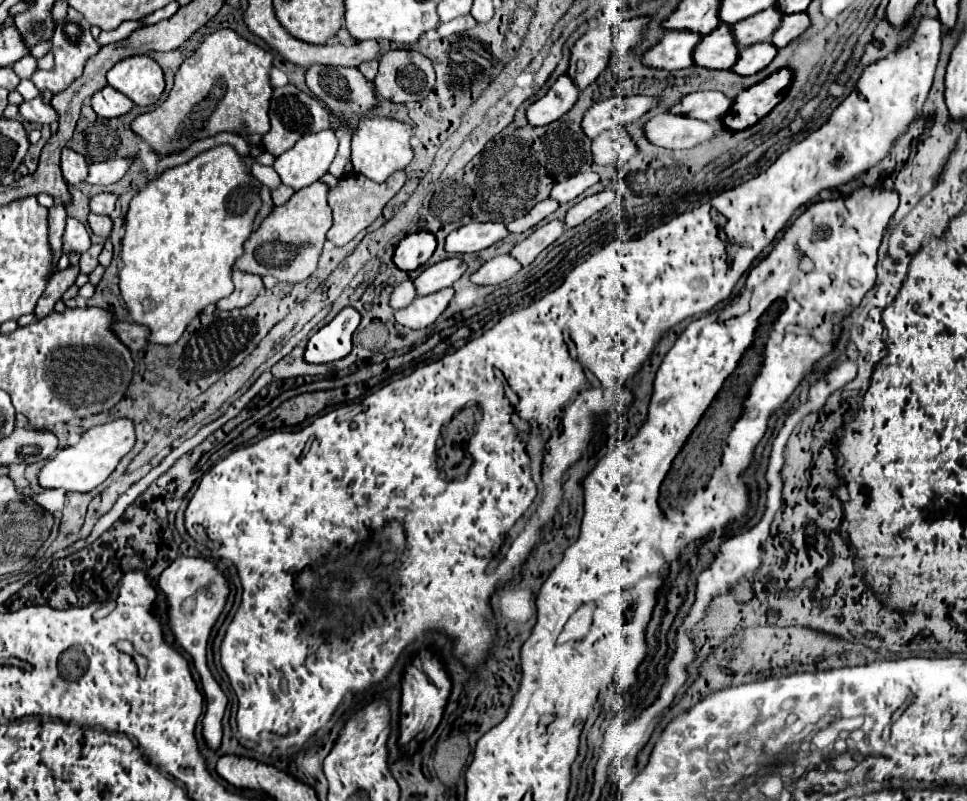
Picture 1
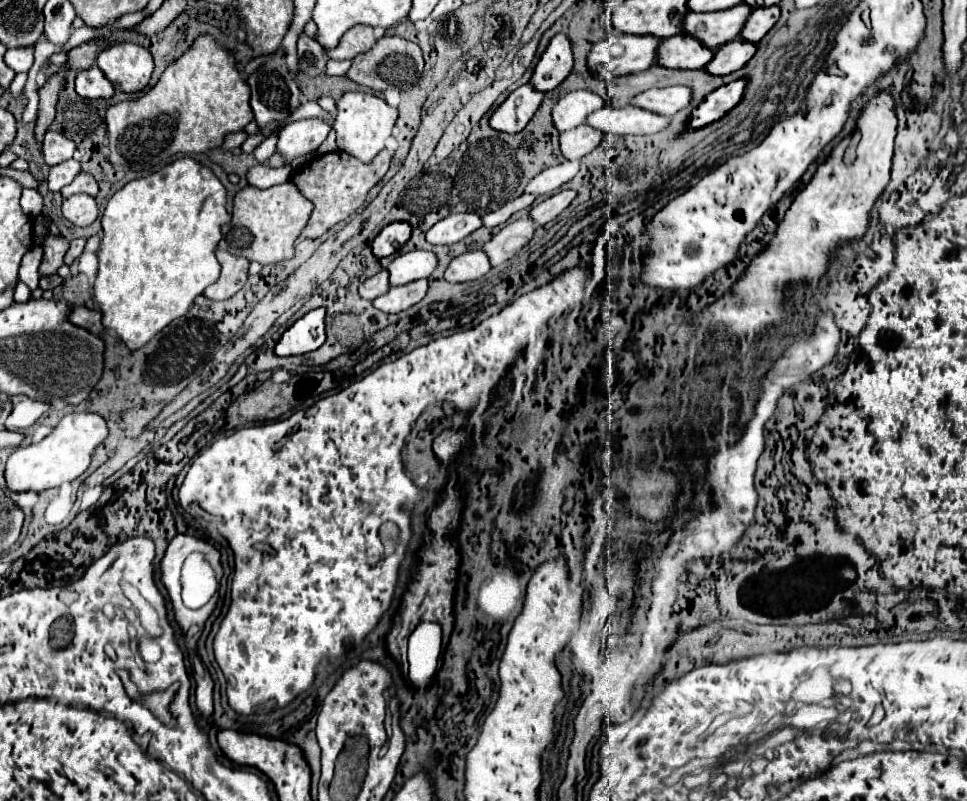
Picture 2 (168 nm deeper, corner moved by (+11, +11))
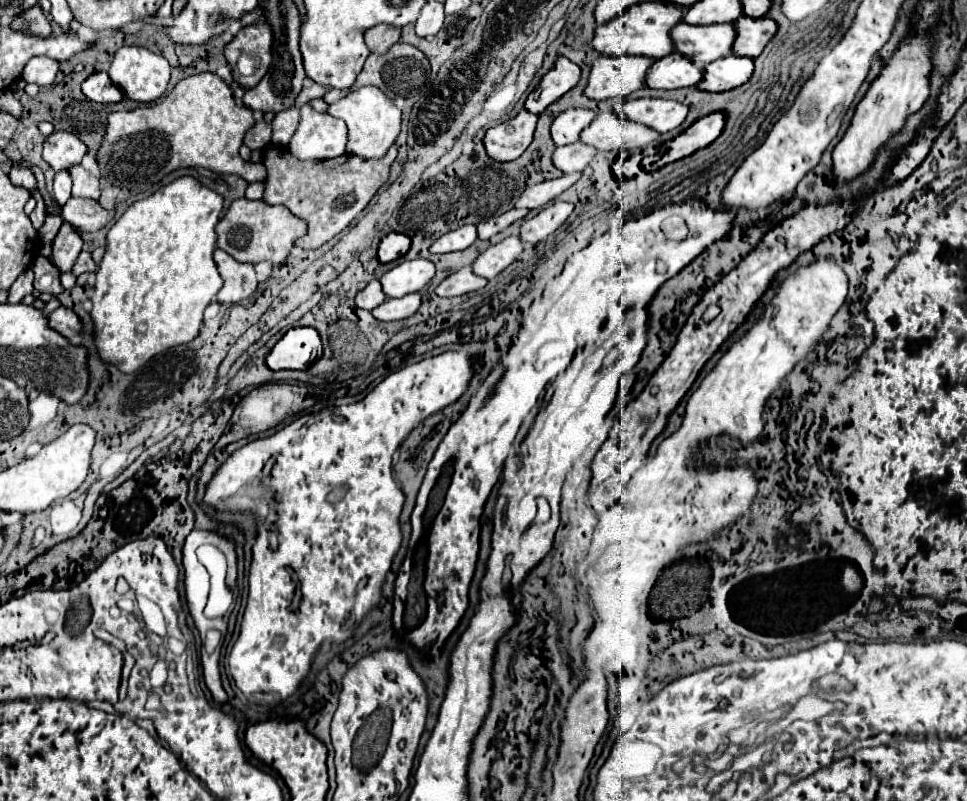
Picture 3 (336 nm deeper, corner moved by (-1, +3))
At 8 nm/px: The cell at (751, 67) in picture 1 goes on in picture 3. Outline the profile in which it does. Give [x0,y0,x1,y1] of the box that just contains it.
[697,56,753,92]

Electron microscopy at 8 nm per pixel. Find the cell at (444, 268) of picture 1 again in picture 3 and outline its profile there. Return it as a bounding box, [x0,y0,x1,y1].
[379,260,435,298]

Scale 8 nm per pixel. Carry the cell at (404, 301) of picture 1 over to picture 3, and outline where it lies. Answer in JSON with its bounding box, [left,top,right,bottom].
[355,280,385,310]

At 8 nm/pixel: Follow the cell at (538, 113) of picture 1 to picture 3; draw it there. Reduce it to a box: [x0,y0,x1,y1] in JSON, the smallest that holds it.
[483,110,537,162]

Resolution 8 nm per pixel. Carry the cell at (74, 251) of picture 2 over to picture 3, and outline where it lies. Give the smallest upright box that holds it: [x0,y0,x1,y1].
[71,252,97,276]

